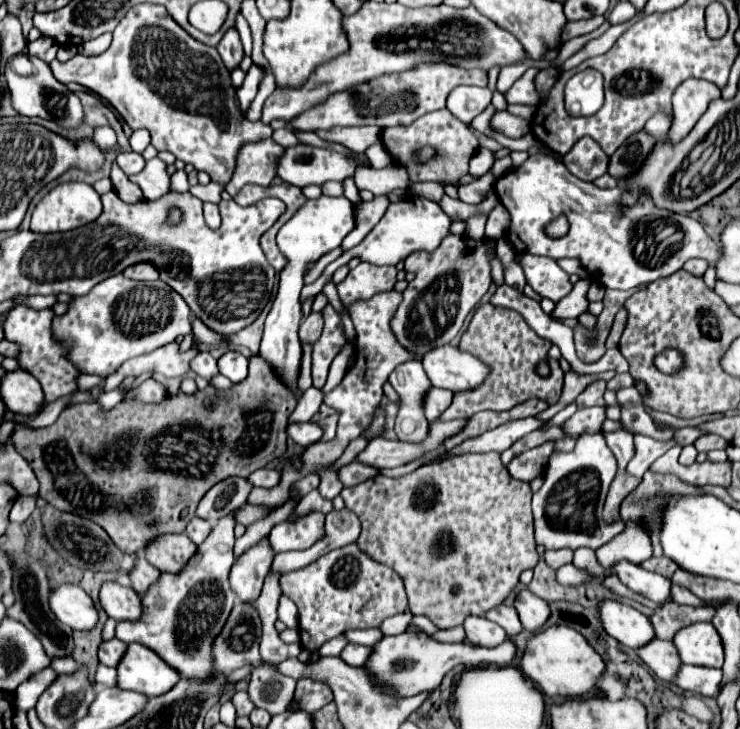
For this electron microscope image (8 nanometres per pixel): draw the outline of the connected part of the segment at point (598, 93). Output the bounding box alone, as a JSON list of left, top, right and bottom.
[564,69,604,115]

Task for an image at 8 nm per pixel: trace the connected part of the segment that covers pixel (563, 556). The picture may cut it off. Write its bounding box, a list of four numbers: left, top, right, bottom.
[544,548,573,569]

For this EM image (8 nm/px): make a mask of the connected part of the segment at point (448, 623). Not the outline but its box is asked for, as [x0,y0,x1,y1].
[340,453,540,629]

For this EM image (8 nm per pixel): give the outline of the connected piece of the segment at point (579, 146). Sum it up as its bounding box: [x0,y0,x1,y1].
[564,137,608,181]

